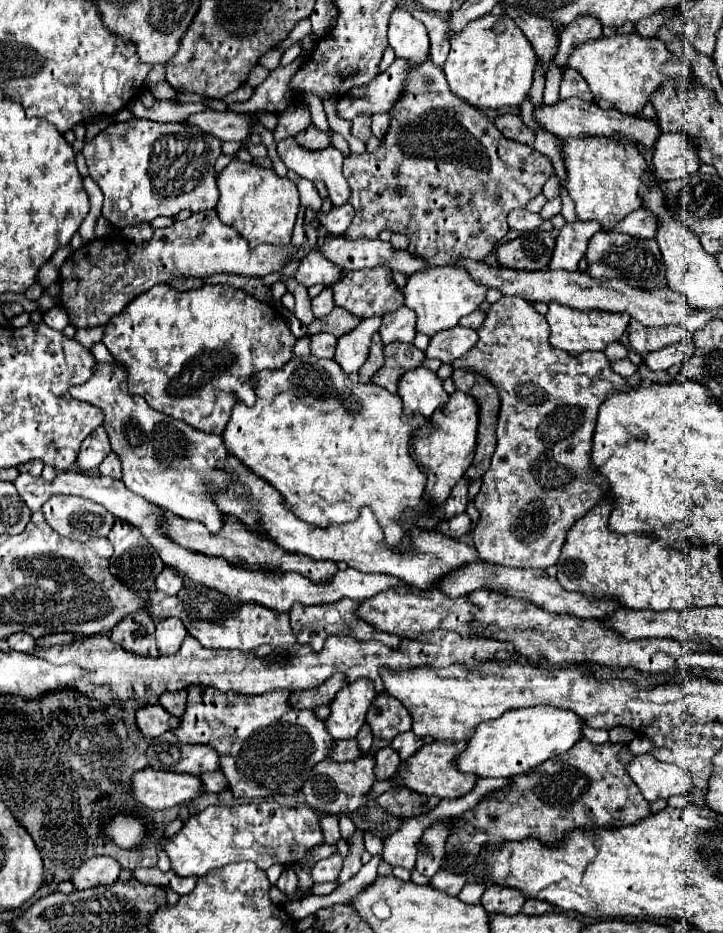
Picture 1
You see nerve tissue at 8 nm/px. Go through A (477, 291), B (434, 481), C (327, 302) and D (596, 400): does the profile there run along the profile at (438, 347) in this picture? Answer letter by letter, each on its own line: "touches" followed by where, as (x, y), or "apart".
A: touches (444, 330)
B: apart
C: apart
D: touches (468, 350)

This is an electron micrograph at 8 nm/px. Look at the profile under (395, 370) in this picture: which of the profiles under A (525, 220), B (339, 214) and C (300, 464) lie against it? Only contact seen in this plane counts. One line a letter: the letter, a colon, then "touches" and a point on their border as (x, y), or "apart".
A: apart
B: apart
C: touches (383, 388)

